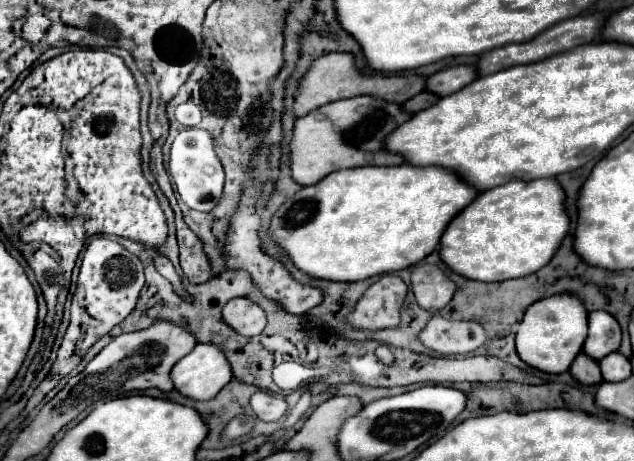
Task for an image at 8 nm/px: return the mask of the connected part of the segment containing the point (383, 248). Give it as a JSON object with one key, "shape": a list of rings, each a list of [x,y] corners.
{"shape":[[[356,167],[326,175],[316,185],[302,187],[288,197],[272,215],[270,237],[292,259],[294,267],[322,281],[354,283],[384,273],[396,273],[412,267],[430,255],[448,227],[450,219],[460,213],[478,195],[456,175],[440,167]]]}

